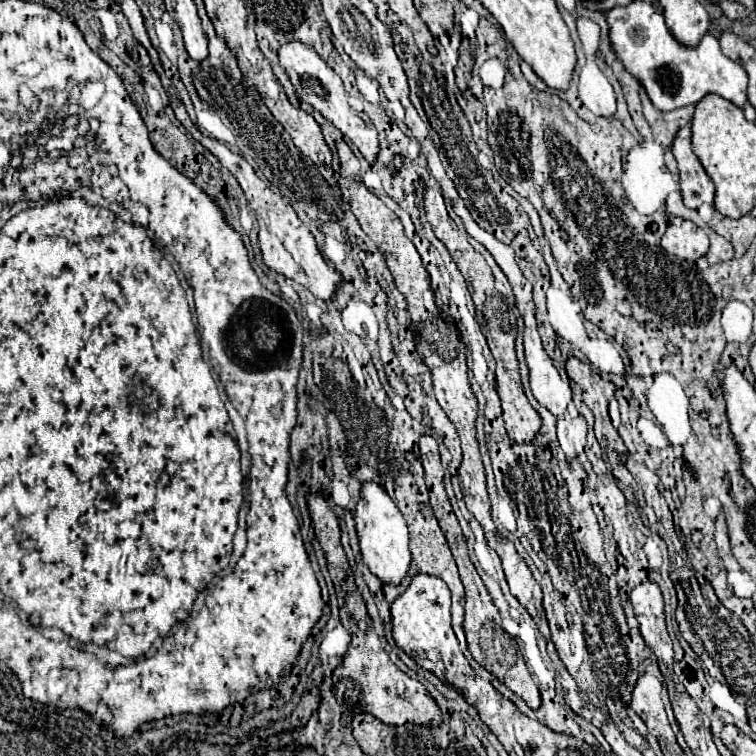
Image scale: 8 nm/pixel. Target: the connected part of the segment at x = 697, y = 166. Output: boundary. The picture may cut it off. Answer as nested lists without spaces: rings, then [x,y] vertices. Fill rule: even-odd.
[[[682,127],[672,145],[672,153],[680,169],[680,187],[684,205],[698,209],[702,203],[714,205],[714,183],[706,175],[700,159],[690,147],[690,127]]]

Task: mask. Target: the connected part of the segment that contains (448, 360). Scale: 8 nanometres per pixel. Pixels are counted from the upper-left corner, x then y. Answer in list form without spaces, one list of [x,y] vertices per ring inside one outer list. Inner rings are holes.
[[[342,139],[336,141],[336,149],[338,149],[340,165],[342,165],[340,181],[338,181],[342,197],[350,203],[352,213],[360,221],[366,235],[384,253],[388,269],[394,277],[394,283],[396,283],[398,291],[408,301],[408,311],[410,311],[412,327],[414,327],[414,335],[416,335],[416,349],[422,355],[428,369],[432,371],[434,393],[438,397],[438,403],[444,409],[444,413],[450,417],[450,421],[456,425],[460,441],[462,441],[464,459],[462,459],[462,465],[460,465],[460,485],[462,485],[462,493],[464,493],[464,503],[466,503],[468,511],[482,523],[488,545],[492,547],[492,531],[496,531],[496,527],[494,527],[492,517],[490,517],[490,499],[488,499],[488,491],[486,491],[486,473],[484,473],[484,465],[482,465],[482,457],[480,457],[478,441],[476,441],[478,401],[476,401],[476,395],[472,393],[470,383],[468,383],[466,347],[460,341],[456,325],[446,323],[446,319],[442,317],[442,311],[436,307],[434,291],[432,291],[432,285],[430,285],[430,275],[428,275],[426,267],[422,265],[420,253],[416,251],[414,243],[404,235],[404,227],[402,227],[400,219],[374,193],[370,193],[364,187],[362,177],[360,177],[360,163],[358,163],[356,155],[352,153],[352,149],[346,145],[346,141],[342,141]]]

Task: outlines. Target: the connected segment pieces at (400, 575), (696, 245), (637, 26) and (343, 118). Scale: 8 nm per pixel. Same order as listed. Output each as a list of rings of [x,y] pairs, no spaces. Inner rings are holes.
[[[364,483],[362,495],[356,507],[356,529],[360,539],[360,551],[364,565],[386,585],[400,585],[410,569],[410,549],[408,549],[408,527],[392,503],[388,493],[378,483]]]
[[[676,221],[668,225],[666,233],[660,241],[666,253],[676,255],[678,259],[696,261],[708,253],[708,235],[704,229],[694,225],[692,221]]]
[[[632,1],[626,7],[614,7],[606,13],[610,25],[610,41],[624,67],[640,79],[650,101],[660,111],[672,111],[684,105],[696,105],[704,95],[716,93],[740,109],[746,105],[748,75],[742,65],[728,59],[710,33],[702,37],[698,47],[680,45],[668,31],[658,9],[644,1]]]
[[[292,41],[292,43],[286,43],[286,45],[280,47],[280,65],[286,69],[286,73],[288,73],[290,81],[292,81],[292,85],[294,85],[296,93],[300,95],[300,99],[306,101],[306,103],[310,103],[310,105],[312,105],[318,113],[322,113],[336,129],[340,129],[340,131],[344,133],[344,137],[350,139],[350,141],[358,147],[358,151],[362,153],[362,157],[364,157],[366,161],[370,161],[370,163],[376,161],[378,151],[380,151],[378,131],[376,131],[376,127],[368,115],[364,117],[362,113],[354,111],[354,109],[348,105],[344,85],[342,85],[340,77],[334,73],[334,69],[328,67],[326,61],[320,59],[320,55],[318,55],[312,47],[304,45],[304,43],[300,43],[300,41]]]

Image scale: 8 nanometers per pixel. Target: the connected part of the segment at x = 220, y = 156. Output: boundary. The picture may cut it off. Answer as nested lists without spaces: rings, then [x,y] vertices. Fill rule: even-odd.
[[[176,101],[174,105],[174,113],[176,113],[176,119],[190,131],[190,135],[200,141],[240,183],[240,187],[244,189],[246,193],[246,199],[248,199],[248,205],[252,207],[252,211],[256,213],[258,217],[258,225],[260,225],[260,249],[262,249],[262,257],[264,257],[264,263],[274,269],[276,273],[288,277],[288,279],[294,279],[296,283],[304,285],[308,291],[314,293],[316,299],[322,299],[322,301],[332,301],[334,299],[334,293],[336,289],[344,283],[344,277],[334,269],[330,267],[322,253],[318,251],[318,245],[316,245],[316,239],[314,235],[308,231],[308,227],[298,219],[296,211],[284,203],[284,199],[280,195],[276,195],[256,173],[254,169],[250,167],[250,163],[246,163],[246,159],[238,153],[232,153],[226,145],[222,145],[220,141],[212,139],[212,137],[206,137],[202,135],[196,125],[190,121],[184,105],[180,101]]]

